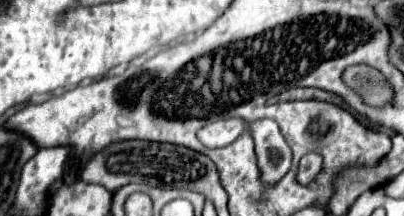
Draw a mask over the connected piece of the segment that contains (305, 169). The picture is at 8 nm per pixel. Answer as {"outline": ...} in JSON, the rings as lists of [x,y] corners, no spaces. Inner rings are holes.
{"outline":[[[306,154],[300,160],[300,168],[298,168],[296,180],[302,186],[308,186],[316,178],[316,174],[320,172],[320,168],[322,168],[322,156],[320,154]]]}

